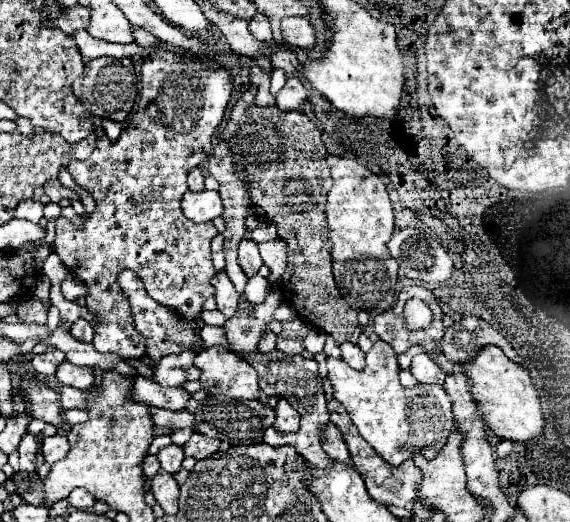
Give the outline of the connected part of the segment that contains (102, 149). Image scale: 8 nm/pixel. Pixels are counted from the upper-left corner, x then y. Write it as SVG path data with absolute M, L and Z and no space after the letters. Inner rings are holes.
M155 48L145 58L141 66L141 96L135 112L141 116L149 116L149 112L157 112L157 120L165 120L165 124L181 124L181 128L189 128L189 132L121 132L117 142L109 142L107 138L97 138L97 146L87 160L73 160L67 168L73 180L91 192L95 198L95 212L85 222L83 230L73 228L69 222L57 220L57 236L53 250L67 266L67 270L83 280L87 286L87 310L95 314L95 338L93 346L97 352L115 352L123 358L143 358L145 356L145 340L137 336L133 328L133 318L129 312L129 304L125 304L125 296L121 296L121 288L117 288L117 274L125 268L133 270L143 282L145 290L153 300L165 304L169 308L179 310L185 316L199 316L203 302L215 294L211 280L217 270L211 264L211 241L218 234L213 222L197 224L187 220L181 212L181 196L187 192L187 174L191 168L199 166L211 154L213 132L217 130L227 100L231 96L231 74L217 64L209 64L203 58L197 58L189 52L169 52ZM161 64L201 64L201 68L161 68Z

